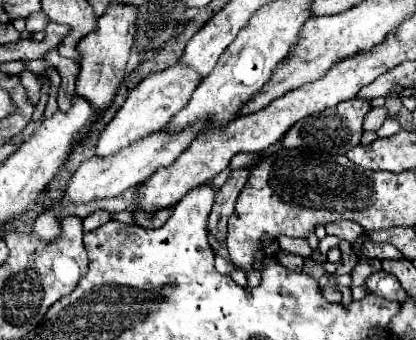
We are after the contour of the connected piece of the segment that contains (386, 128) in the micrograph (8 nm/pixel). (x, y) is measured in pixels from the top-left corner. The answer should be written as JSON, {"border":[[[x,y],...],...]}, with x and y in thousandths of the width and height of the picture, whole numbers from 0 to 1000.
{"border":[[[938,344],[938,350],[923,356],[923,368],[918,368],[904,391],[909,391],[909,403],[938,403],[938,397],[947,397],[947,391],[957,391],[957,385],[962,385],[962,362]]]}

